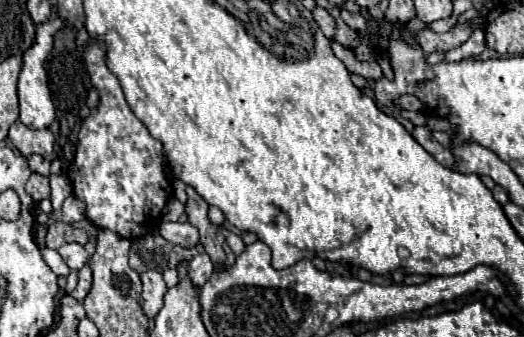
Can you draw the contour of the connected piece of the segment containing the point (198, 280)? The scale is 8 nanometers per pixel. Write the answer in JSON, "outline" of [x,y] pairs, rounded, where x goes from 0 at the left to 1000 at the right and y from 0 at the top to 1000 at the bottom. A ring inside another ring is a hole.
{"outline":[[[393,751],[374,757],[363,780],[359,780],[359,828],[370,840],[370,852],[385,852],[393,840],[393,828],[405,816],[408,786],[401,774],[401,763]]]}

